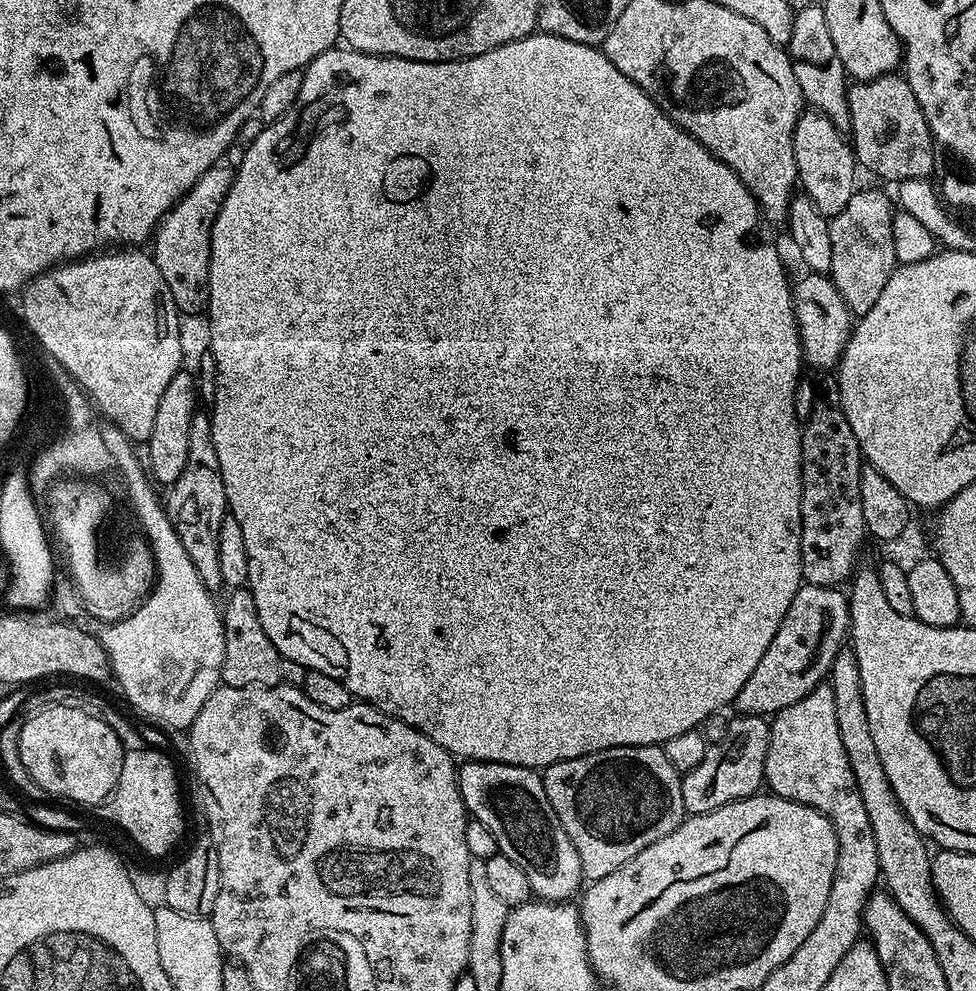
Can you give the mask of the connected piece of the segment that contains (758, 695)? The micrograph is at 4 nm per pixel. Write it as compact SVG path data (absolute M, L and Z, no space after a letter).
M801 583L794 594L794 602L790 602L790 610L786 610L778 626L778 634L774 634L774 642L766 646L766 654L762 654L758 666L754 666L754 674L750 674L750 678L746 678L746 686L738 690L734 701L737 713L746 716L771 717L777 712L786 710L786 706L794 706L794 702L806 698L806 694L821 687L829 679L834 658L840 653L840 649L845 647L850 636L848 597L840 591L839 587L823 588L817 584Z

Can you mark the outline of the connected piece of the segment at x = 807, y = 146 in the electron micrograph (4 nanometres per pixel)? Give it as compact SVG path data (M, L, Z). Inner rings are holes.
M805 110L794 126L794 158L798 184L803 195L808 196L826 217L842 214L842 210L846 210L846 202L850 202L850 198L858 190L858 165L849 137L838 126L834 126L834 122L826 118L826 114Z

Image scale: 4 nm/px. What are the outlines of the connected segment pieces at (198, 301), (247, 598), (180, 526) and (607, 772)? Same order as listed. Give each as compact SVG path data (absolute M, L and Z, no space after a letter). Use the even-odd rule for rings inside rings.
M221 162L210 166L210 170L206 170L206 174L202 174L190 191L163 216L154 233L151 255L158 270L162 270L162 278L166 278L166 286L170 286L177 312L185 317L196 316L199 312L201 315L208 307L212 224L218 210L222 210L222 202L230 190L234 175L233 169L226 165Z
M247 587L240 589L228 600L228 605L223 605L224 618L224 665L220 671L220 679L230 688L273 688L281 683L279 676L280 651L266 638L266 630L262 630L262 622L258 622L258 606L254 606L254 594Z
M197 410L190 422L190 446L186 450L186 466L178 482L174 482L167 492L168 517L178 538L182 540L182 547L186 554L190 554L190 562L194 562L200 581L209 590L216 590L224 580L224 572L220 569L220 531L224 528L228 499L218 466L218 450L214 450L212 418L207 411Z
M639 744L629 748L607 748L601 752L591 752L578 758L554 762L543 769L546 798L562 822L562 830L574 842L578 850L580 871L585 881L591 882L606 878L614 870L622 867L627 860L634 858L646 846L658 842L670 834L685 819L686 813L682 802L682 776L670 766L663 747L655 744Z

